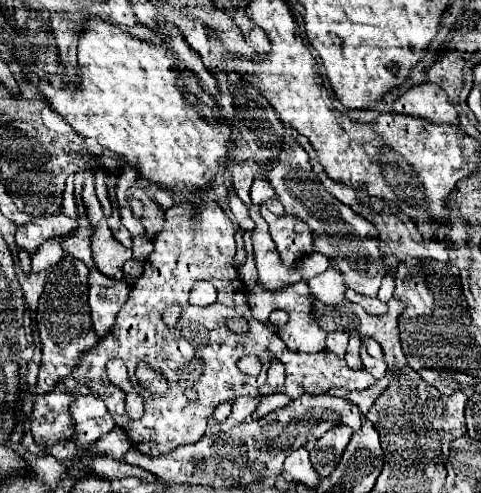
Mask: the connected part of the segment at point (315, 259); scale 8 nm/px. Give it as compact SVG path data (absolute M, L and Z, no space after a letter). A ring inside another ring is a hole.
M311 254L311 256L303 258L303 262L299 262L299 272L305 280L309 280L309 278L325 272L327 266L329 266L329 260L323 258L323 254Z

